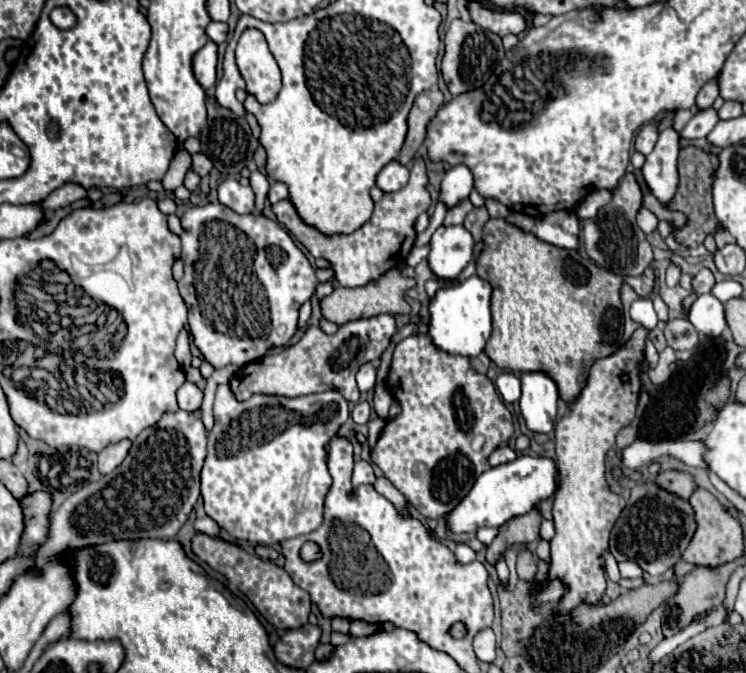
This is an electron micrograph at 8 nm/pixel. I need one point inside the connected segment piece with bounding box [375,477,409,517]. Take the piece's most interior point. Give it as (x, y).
(383, 485)

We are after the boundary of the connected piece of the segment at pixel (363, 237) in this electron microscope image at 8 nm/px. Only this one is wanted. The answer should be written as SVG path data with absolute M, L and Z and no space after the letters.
M415 159L413 167L411 167L411 177L409 183L395 191L395 193L383 193L383 197L375 203L373 215L369 217L369 221L359 227L357 231L349 233L349 235L325 235L319 229L307 225L295 205L291 203L291 199L279 201L277 205L273 205L273 211L277 215L277 221L283 223L291 235L303 243L309 253L319 259L327 259L333 269L335 269L335 277L340 285L344 287L358 287L367 284L370 281L375 281L377 277L381 277L385 271L397 267L403 263L403 259L407 257L407 253L411 251L413 243L415 243L415 229L413 223L415 219L429 209L431 205L431 195L427 191L427 169L425 169L425 161L423 159Z

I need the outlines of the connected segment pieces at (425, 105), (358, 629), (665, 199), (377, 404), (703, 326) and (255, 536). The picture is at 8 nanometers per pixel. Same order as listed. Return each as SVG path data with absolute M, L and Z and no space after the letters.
M429 89L421 95L417 95L413 109L409 113L409 131L407 131L407 139L403 143L403 149L397 157L397 161L401 165L407 165L417 149L421 147L421 143L425 141L427 135L427 123L437 115L437 111L443 105L443 93L439 89Z
M351 621L351 635L361 637L361 635L371 635L375 631L379 631L381 625L377 623L367 623L367 621Z
M665 129L659 135L653 153L647 155L647 161L643 165L643 177L651 193L659 199L663 207L671 205L679 187L677 155L679 155L679 133L675 129Z
M377 385L377 387L375 387L375 395L373 395L373 409L377 411L377 415L379 415L381 419L387 417L389 407L391 407L391 401L393 401L391 393L389 393L383 385Z
M711 293L697 297L697 301L693 303L693 307L689 311L689 319L695 325L695 329L703 335L717 337L727 327L723 303L717 297L713 297Z
M219 385L213 403L213 415L215 425L207 437L207 457L200 473L205 513L233 539L269 547L285 539L315 531L323 523L325 495L333 483L327 467L327 445L349 417L345 397L331 389L303 397L257 393L247 401L237 401L229 385Z

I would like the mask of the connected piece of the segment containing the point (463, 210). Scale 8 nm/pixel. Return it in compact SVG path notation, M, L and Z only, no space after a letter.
M463 199L459 205L455 205L455 207L449 209L443 225L461 225L471 209L473 209L473 203L469 199Z

